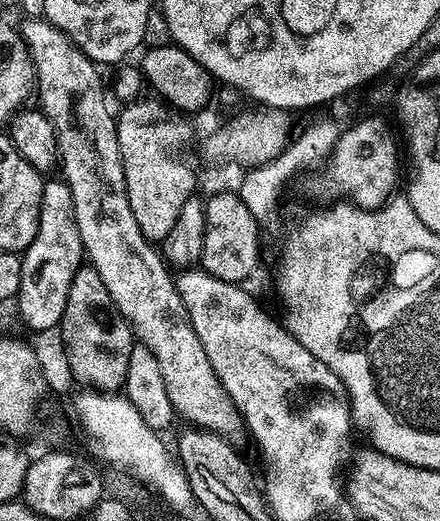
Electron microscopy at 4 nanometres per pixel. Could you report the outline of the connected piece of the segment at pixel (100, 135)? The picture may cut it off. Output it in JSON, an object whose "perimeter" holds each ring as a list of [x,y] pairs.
{"perimeter":[[[37,16],[29,22],[19,23],[18,29],[36,70],[39,109],[51,118],[52,127],[56,129],[56,149],[62,170],[64,166],[62,178],[74,196],[74,216],[87,261],[98,272],[98,276],[102,276],[102,284],[106,284],[110,300],[114,300],[118,312],[132,327],[135,341],[154,352],[154,360],[158,360],[158,368],[162,368],[162,380],[166,380],[166,396],[170,396],[173,411],[179,417],[181,414],[193,427],[209,430],[223,438],[237,440],[245,436],[244,415],[234,400],[230,400],[222,380],[210,364],[210,356],[206,356],[206,348],[202,348],[202,340],[198,340],[198,332],[194,332],[190,324],[182,296],[178,296],[173,271],[164,261],[161,251],[148,242],[146,236],[142,236],[142,228],[138,228],[138,220],[134,220],[134,212],[130,212],[130,196],[126,192],[120,159],[116,118],[108,111],[108,102],[104,99],[104,82],[96,71],[99,70],[97,63],[91,62],[57,26],[43,17]]]}

